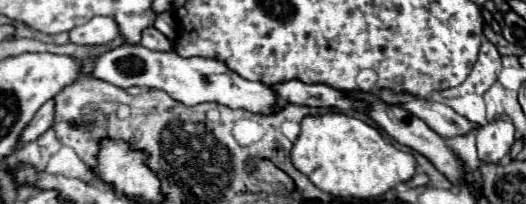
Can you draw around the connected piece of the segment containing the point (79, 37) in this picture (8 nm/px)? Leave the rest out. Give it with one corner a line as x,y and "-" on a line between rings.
93,17
89,23
69,31
69,41
75,45
107,45
119,35
117,23
109,17

